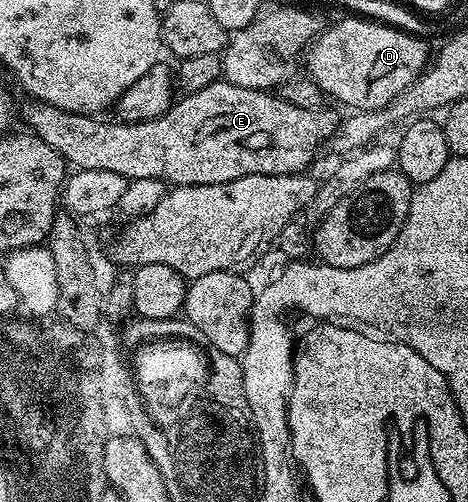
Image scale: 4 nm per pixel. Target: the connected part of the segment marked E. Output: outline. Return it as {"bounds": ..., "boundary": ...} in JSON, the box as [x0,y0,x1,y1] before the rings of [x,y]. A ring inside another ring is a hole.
{"bounds":[24,81,341,187],"boundary":[[[223,81],[211,83],[206,85],[206,89],[180,98],[166,113],[140,123],[107,123],[104,117],[70,113],[49,103],[28,101],[24,107],[24,123],[31,134],[46,141],[50,149],[61,155],[65,164],[77,171],[106,169],[106,173],[118,173],[129,180],[146,177],[163,179],[168,185],[189,187],[218,185],[247,175],[299,175],[307,172],[316,150],[331,140],[341,120],[339,114],[335,115],[329,109],[298,109],[298,105],[290,105],[290,101],[280,98],[279,94],[246,89]]]}

